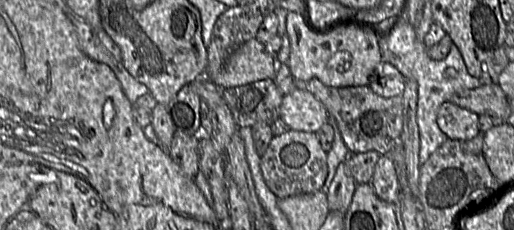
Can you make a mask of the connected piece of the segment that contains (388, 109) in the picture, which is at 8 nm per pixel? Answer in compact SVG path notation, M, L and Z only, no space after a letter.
M315 78L310 80L295 80L295 87L309 91L323 103L330 116L335 120L342 139L350 153L377 151L381 155L384 155L399 143L403 128L402 96L383 97L374 93L368 85L331 87Z

